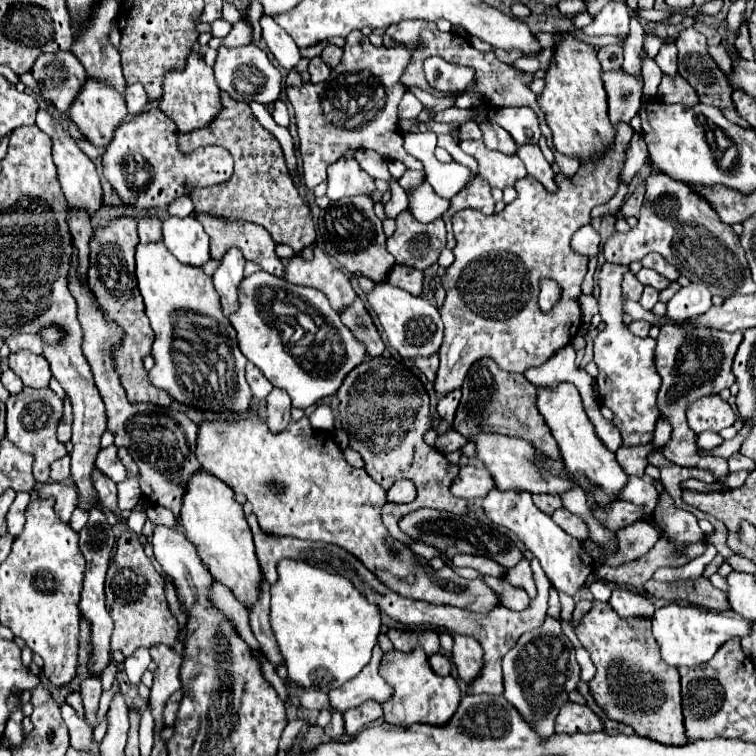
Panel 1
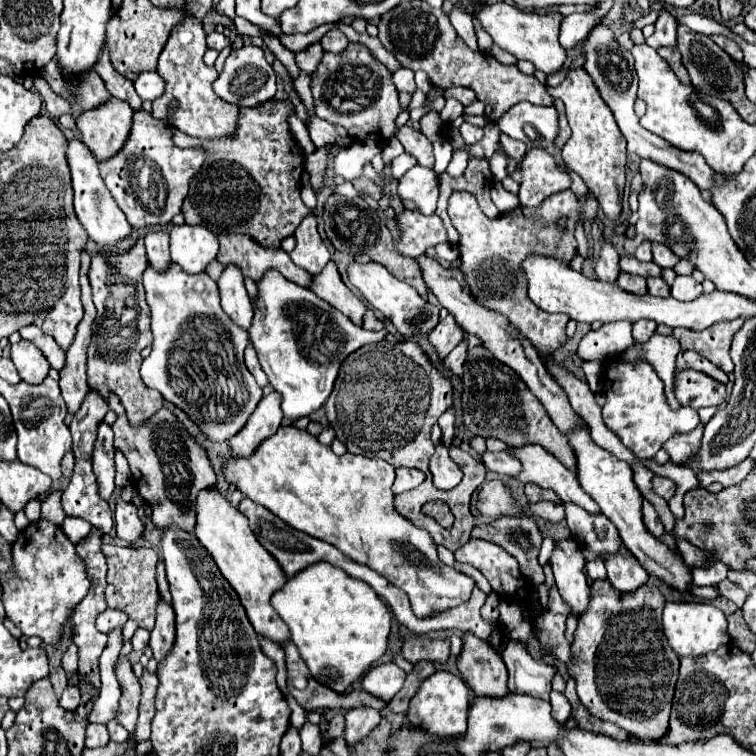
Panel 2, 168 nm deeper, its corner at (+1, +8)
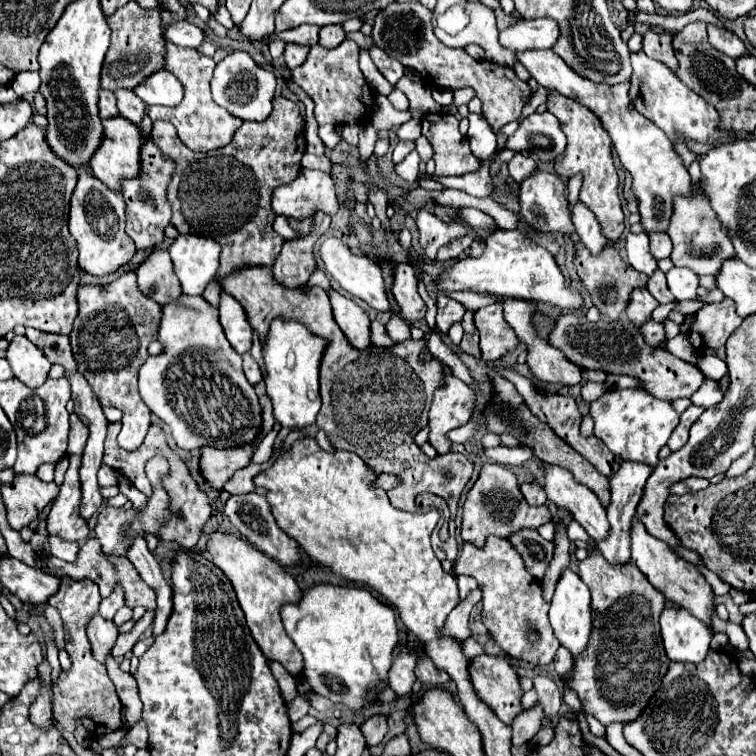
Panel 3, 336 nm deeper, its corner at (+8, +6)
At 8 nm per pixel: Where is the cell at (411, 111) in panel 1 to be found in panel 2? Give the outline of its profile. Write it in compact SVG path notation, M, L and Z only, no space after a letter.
M399 67L395 73L393 73L393 83L399 91L409 91L413 93L415 91L415 81L413 81L413 71L407 69L407 67Z

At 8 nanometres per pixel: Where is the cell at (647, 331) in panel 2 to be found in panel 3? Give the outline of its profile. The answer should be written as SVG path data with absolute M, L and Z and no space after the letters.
M646 321L644 325L638 327L638 331L642 333L644 341L648 341L650 347L656 347L664 341L664 325L656 323L656 321Z

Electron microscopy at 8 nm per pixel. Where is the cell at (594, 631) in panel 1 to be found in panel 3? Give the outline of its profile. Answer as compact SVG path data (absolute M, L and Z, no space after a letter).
M590 553L588 559L580 563L580 579L592 593L592 635L588 647L580 655L572 657L574 667L564 683L578 693L584 713L596 717L604 727L610 723L632 723L650 705L650 699L660 689L670 665L664 653L658 625L658 617L664 609L664 595L650 585L650 581L636 569L636 565L628 563L616 569L616 565L608 565L608 561L604 561L604 557L598 553Z

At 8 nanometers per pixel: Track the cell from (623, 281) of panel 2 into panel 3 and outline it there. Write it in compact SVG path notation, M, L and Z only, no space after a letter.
M638 287L632 291L630 301L626 305L626 315L634 325L642 325L650 319L650 313L658 307L658 301L648 293L646 287Z

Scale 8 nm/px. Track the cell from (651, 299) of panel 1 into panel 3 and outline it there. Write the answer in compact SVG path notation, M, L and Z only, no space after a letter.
M656 269L654 271L654 275L648 279L648 291L652 293L652 297L658 301L658 303L672 303L674 301L674 297L672 297L672 293L668 293L668 285L666 285L666 275L660 271L660 269Z

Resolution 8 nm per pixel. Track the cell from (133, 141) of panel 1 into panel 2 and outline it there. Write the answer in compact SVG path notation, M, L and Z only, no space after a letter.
M147 111L133 115L133 129L119 155L99 165L101 177L115 197L121 211L133 229L167 225L181 211L191 177L201 169L207 155L199 149L179 149L171 143L173 123L169 119L155 119Z

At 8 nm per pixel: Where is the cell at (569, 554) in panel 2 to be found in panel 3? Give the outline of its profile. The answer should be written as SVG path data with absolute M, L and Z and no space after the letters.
M570 567L564 569L560 579L558 579L558 585L556 585L556 591L554 591L554 599L550 603L550 625L552 625L554 635L558 637L560 645L564 645L572 655L580 653L586 647L588 639L590 639L590 629L592 629L590 591Z

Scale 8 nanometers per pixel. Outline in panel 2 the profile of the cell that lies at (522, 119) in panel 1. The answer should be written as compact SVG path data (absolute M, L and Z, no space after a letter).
M521 101L513 105L497 123L499 129L523 141L529 149L547 149L559 135L559 115L555 107L541 107Z

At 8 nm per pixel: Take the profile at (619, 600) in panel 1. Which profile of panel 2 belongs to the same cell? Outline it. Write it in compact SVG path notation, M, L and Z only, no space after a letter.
M623 547L623 551L615 551L615 555L601 555L601 559L607 567L607 579L619 591L629 593L649 581L649 575L639 561L627 553L627 547Z

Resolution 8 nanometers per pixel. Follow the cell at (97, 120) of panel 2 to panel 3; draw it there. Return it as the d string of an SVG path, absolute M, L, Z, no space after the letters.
M112 117L112 119L104 119L104 133L102 133L102 143L96 149L96 153L90 159L90 169L92 173L110 189L120 191L120 181L126 177L136 177L138 175L138 167L140 167L140 145L142 145L142 133L140 129L130 123L124 117Z

